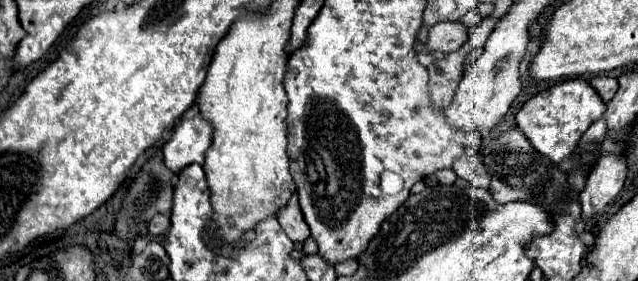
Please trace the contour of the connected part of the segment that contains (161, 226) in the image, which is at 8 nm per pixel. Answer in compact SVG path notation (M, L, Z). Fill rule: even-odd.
M160 213L160 215L156 215L156 217L150 221L148 231L150 231L150 235L158 237L158 235L164 235L168 227L170 227L170 219L168 219L168 215L162 215L162 213Z

